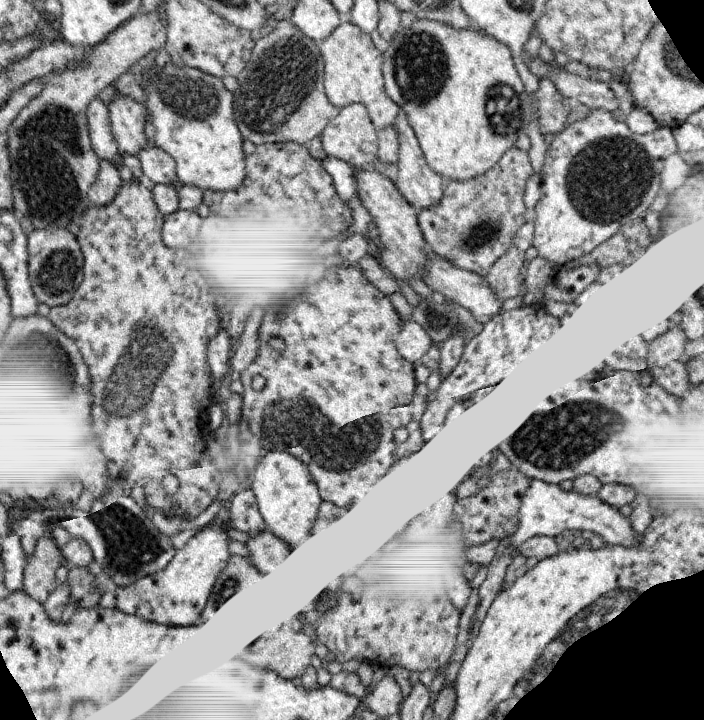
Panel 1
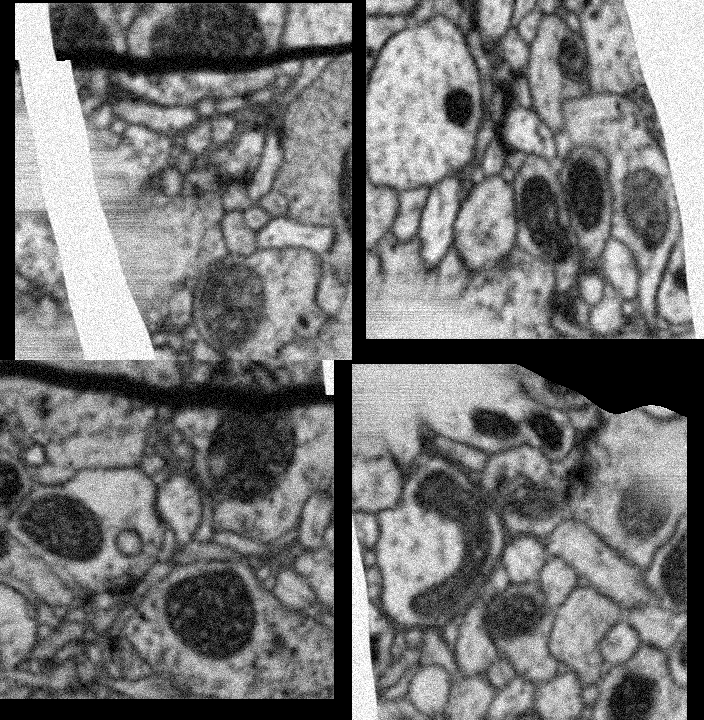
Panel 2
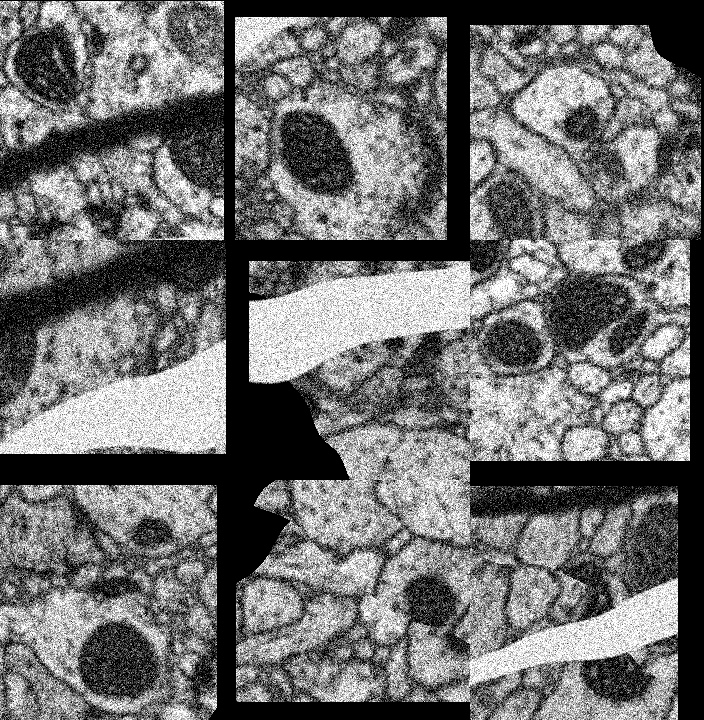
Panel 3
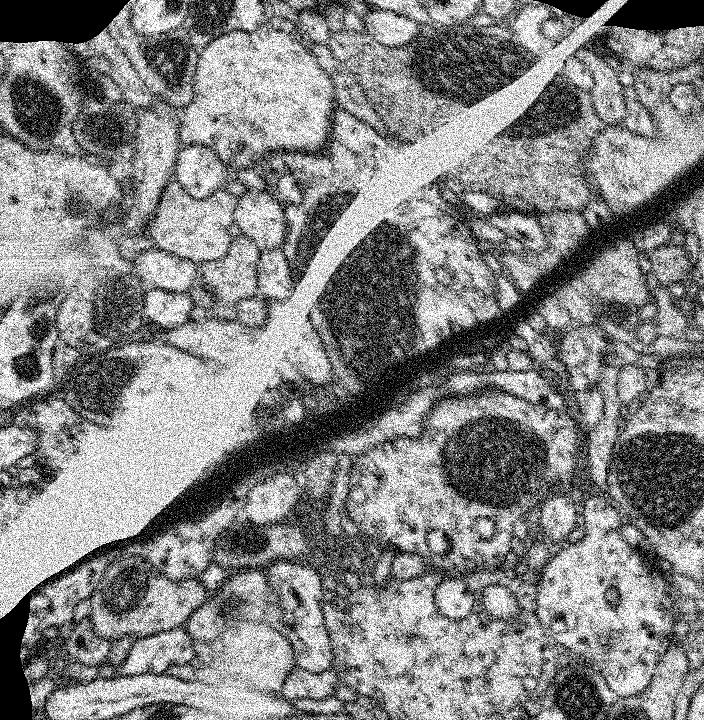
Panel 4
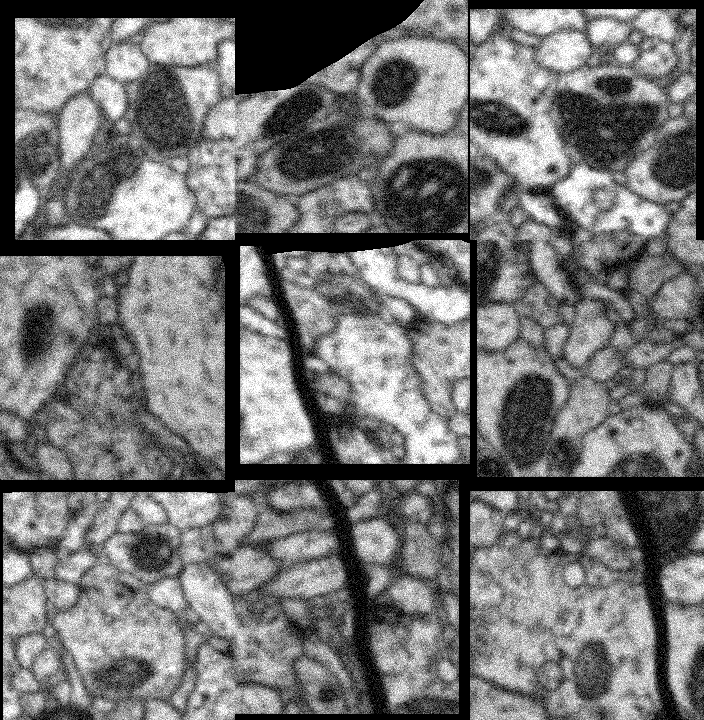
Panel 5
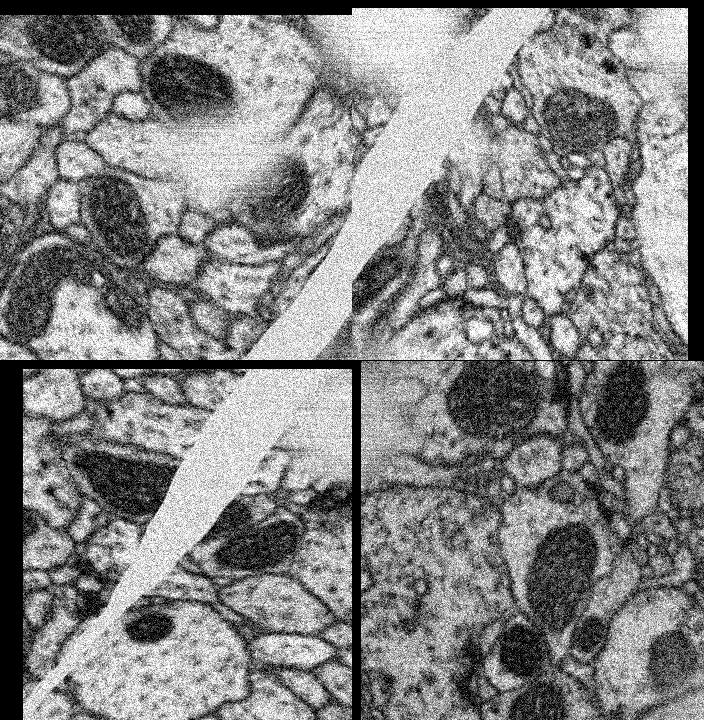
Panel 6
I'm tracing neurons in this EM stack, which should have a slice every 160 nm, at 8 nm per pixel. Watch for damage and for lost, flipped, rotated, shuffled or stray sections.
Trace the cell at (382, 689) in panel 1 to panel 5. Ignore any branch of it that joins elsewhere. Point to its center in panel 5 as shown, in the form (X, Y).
(686, 388)

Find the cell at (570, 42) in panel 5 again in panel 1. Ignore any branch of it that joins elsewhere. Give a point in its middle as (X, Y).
(102, 143)

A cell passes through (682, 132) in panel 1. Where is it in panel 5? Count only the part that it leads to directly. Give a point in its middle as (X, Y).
(446, 304)

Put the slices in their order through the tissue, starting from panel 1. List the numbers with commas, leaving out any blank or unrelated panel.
1, 3, 5, 6, 2, 4

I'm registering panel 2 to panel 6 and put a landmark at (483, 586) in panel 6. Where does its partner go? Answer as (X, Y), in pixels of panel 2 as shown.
(50, 443)

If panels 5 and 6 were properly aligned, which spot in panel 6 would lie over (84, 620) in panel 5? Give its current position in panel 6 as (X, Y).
(559, 65)

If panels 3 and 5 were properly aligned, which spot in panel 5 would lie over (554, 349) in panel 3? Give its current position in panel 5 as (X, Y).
(659, 131)

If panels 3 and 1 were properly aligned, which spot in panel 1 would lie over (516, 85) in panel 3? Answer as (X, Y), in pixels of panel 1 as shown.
(64, 15)

